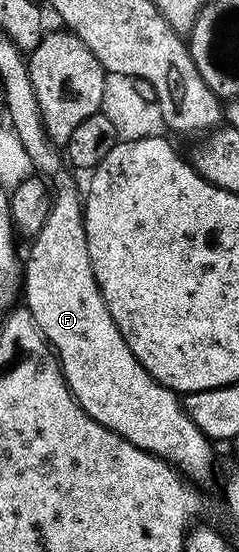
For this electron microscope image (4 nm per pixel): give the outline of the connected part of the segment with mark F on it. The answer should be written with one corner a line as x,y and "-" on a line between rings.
68,175
55,176
54,186
52,182
52,205
33,242
30,259
27,257
24,262
24,294
26,290
24,306
32,312
34,323
38,325
42,337
56,355
62,379
70,389
72,397
78,402
78,407
104,428
136,444
136,448
165,460
183,478
199,480
198,478
208,477
214,470
215,443
192,424
186,409
182,407
182,398
167,386
161,386
139,364
132,350
128,348
120,328
116,328
112,312
108,312
108,304
94,278
94,263
88,256
84,198
80,190
78,194
77,184

